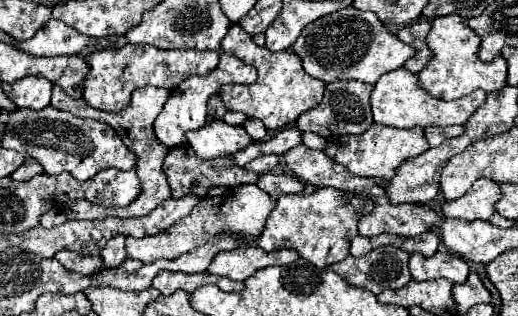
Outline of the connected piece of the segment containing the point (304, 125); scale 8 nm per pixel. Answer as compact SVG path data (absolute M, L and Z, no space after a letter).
M337 81L337 83L329 83L325 87L325 95L323 101L301 113L301 117L297 119L297 127L301 131L313 131L321 137L331 137L331 135L341 135L341 133L363 133L373 125L373 113L371 113L371 91L373 85L369 83L361 83L361 81Z

